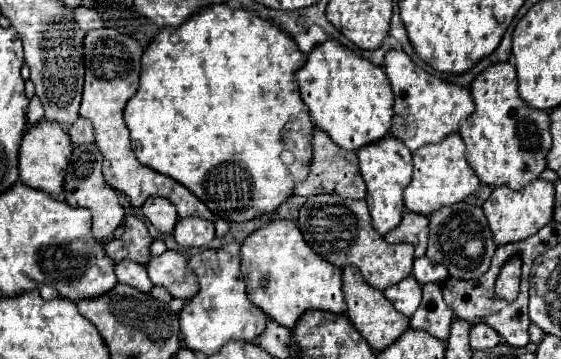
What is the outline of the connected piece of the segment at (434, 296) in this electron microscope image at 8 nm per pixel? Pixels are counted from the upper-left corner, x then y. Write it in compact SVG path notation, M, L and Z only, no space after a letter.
M439 284L423 286L423 300L411 318L413 330L425 330L439 340L447 340L449 328L455 320L455 312L445 304Z

